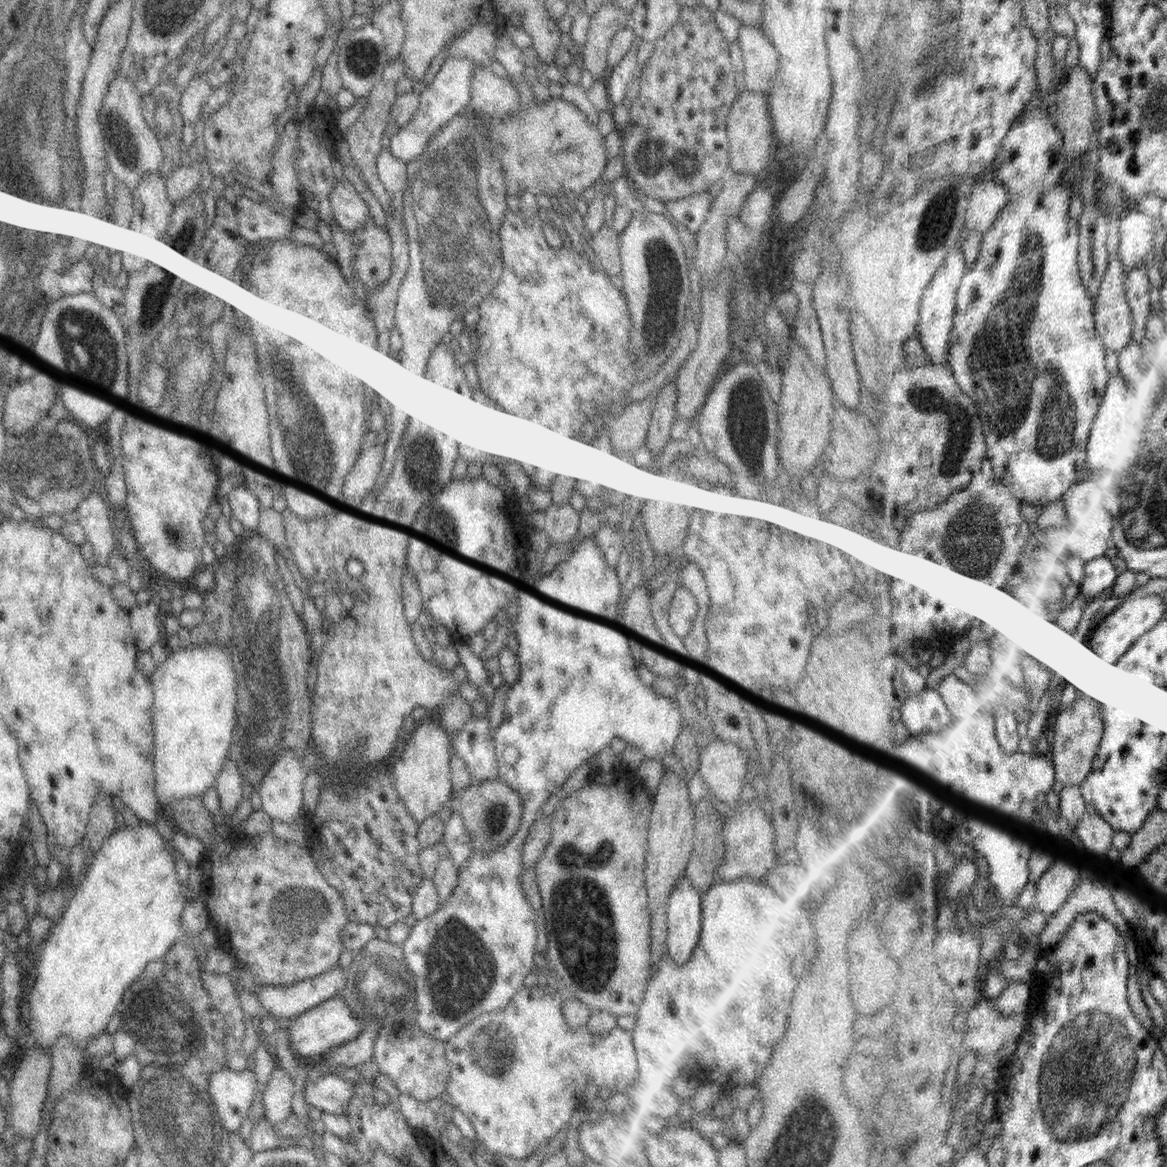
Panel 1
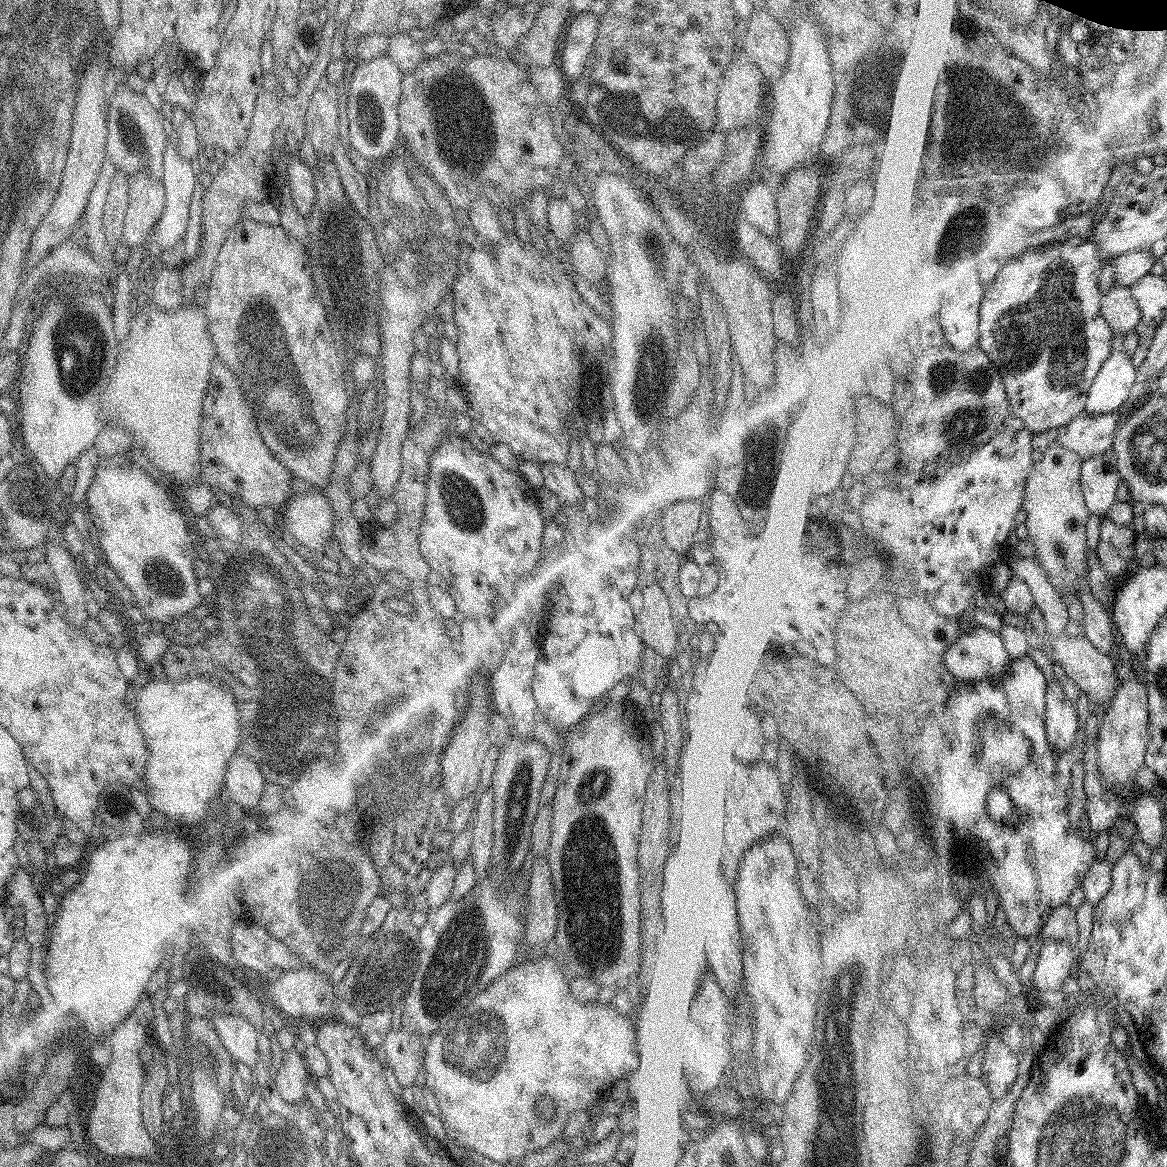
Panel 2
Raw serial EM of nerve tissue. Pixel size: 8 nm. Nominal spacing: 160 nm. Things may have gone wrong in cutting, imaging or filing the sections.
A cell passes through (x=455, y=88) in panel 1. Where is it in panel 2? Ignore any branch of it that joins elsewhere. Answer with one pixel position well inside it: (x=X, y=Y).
(x=371, y=102)

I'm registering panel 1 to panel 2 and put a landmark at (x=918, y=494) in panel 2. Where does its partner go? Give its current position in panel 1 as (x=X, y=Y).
(x=893, y=533)

